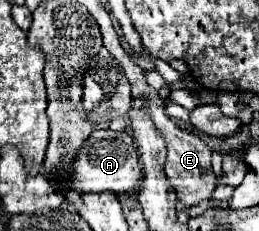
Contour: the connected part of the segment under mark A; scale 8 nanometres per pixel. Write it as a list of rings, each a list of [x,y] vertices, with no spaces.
[[[110,129],[92,131],[82,151],[78,153],[74,171],[68,177],[68,187],[80,193],[102,193],[102,191],[126,193],[126,191],[140,189],[140,185],[142,185],[142,165],[134,139],[126,131],[116,133]]]

